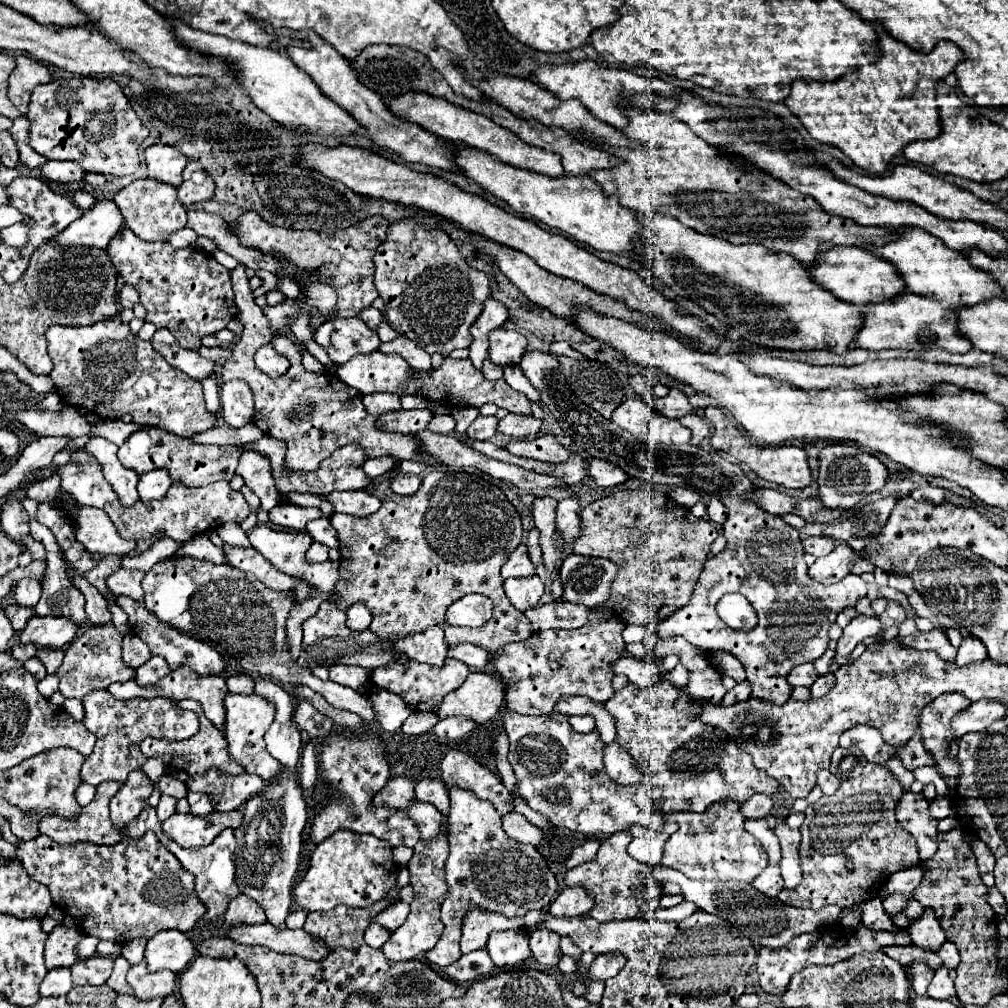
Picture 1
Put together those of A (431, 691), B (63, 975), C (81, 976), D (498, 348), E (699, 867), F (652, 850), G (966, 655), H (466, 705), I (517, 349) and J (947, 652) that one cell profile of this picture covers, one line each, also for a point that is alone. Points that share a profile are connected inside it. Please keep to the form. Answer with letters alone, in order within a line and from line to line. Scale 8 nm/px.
A
B
C
D I
E
F
G
H
J

